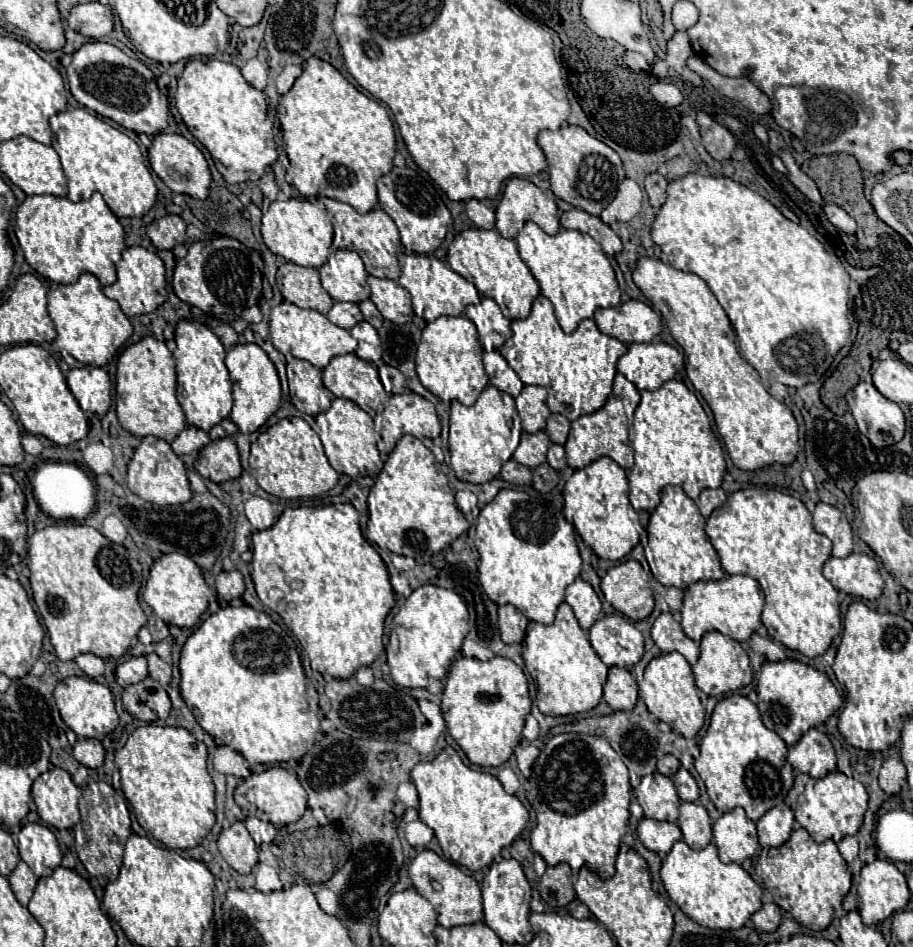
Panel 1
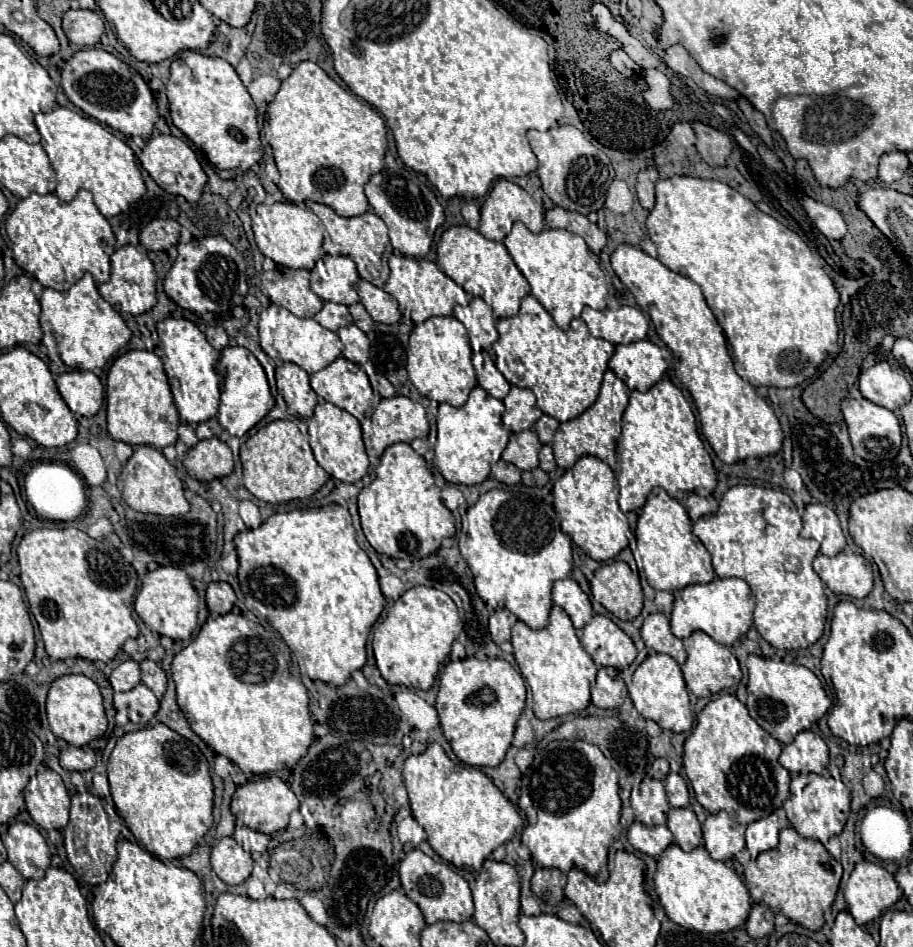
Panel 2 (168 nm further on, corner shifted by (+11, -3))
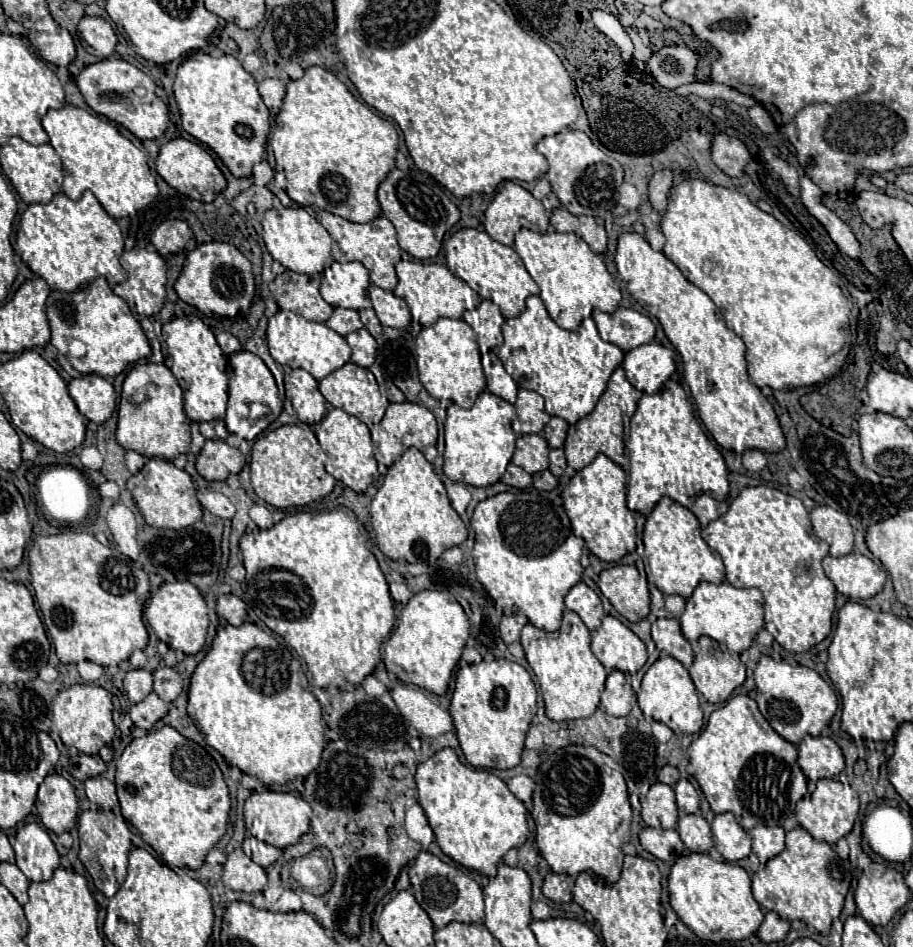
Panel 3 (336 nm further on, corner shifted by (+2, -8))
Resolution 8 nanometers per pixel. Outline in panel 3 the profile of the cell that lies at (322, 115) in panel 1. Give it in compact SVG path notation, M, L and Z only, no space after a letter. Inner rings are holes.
M309 67L301 79L289 81L269 139L277 167L281 167L287 177L285 191L297 205L317 207L355 223L369 223L381 215L377 187L395 167L398 143L398 132L389 119L371 111L365 103L359 103L333 73L321 67Z

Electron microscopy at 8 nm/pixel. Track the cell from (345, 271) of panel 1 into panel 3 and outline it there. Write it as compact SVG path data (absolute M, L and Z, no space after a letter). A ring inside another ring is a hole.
M359 261L333 263L321 275L321 295L333 307L345 309L367 309L371 301L367 297L369 271Z

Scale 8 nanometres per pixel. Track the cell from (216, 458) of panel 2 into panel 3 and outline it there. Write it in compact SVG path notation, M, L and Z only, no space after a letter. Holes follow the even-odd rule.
M207 439L197 455L197 473L207 481L225 481L229 475L237 475L245 465L245 455L227 445L223 439Z

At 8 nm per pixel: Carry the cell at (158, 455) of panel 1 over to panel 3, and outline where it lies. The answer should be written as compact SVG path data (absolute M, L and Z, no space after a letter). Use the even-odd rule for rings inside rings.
M161 457L147 459L145 467L127 481L127 489L131 491L145 523L151 527L183 529L197 523L203 515L203 509L195 497L195 487L191 483L189 473L183 469L177 469L167 459L161 459Z

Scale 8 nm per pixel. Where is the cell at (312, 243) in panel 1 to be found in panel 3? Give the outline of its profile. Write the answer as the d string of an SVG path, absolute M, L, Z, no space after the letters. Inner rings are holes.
M303 207L269 209L265 211L261 225L267 251L285 269L291 269L295 273L321 273L331 263L333 239L329 237L327 229L315 217L311 217Z

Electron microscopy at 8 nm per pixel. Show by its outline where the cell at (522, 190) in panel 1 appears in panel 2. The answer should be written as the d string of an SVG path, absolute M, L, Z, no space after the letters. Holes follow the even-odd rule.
M500 178L494 186L492 186L492 192L488 194L482 210L480 210L480 232L488 238L488 240L498 240L502 242L504 236L510 232L512 224L514 222L522 222L530 232L538 234L542 228L544 228L544 206L538 204L532 196L524 188L520 188L518 184L514 182L508 182L504 178Z

